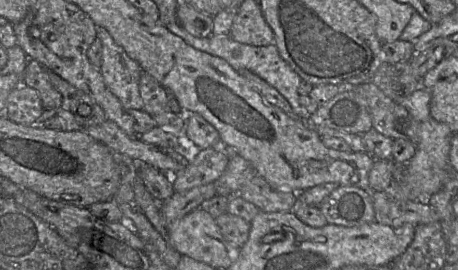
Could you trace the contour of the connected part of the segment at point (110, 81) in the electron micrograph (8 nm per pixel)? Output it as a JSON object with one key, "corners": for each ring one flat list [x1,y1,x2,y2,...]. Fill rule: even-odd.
{"corners":[[97,27,97,37,102,43,102,62,99,68,106,87,119,99,124,109,142,110,140,95,141,68,125,50,115,43,108,31]]}

